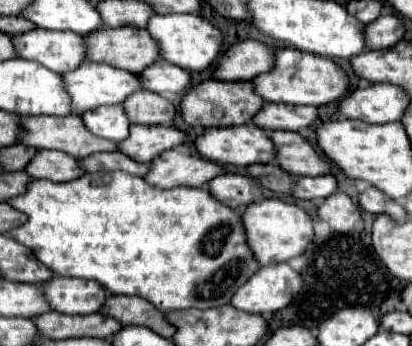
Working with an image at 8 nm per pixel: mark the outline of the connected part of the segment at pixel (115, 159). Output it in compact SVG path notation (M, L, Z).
M100 152L100 154L92 154L84 160L80 160L80 166L86 172L98 172L98 170L124 170L136 176L146 176L148 174L148 164L142 162L134 162L132 158L128 158L122 152Z

